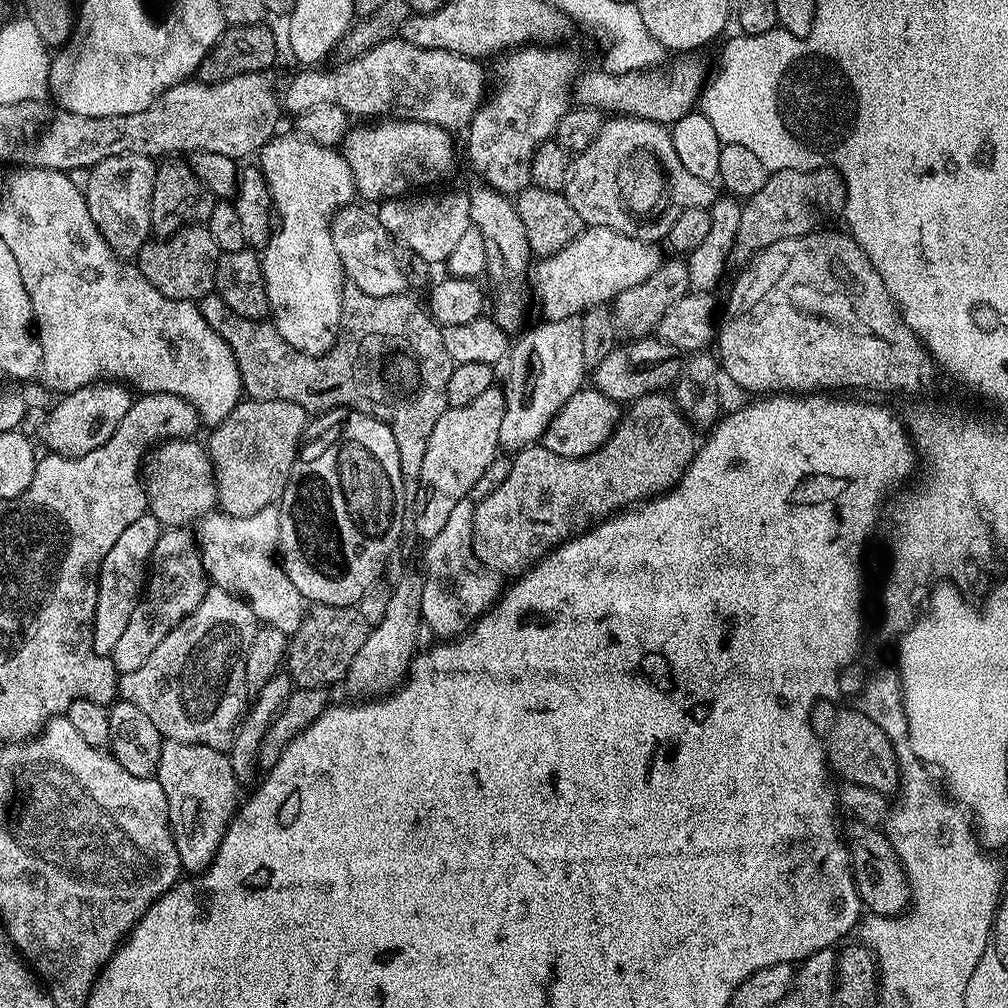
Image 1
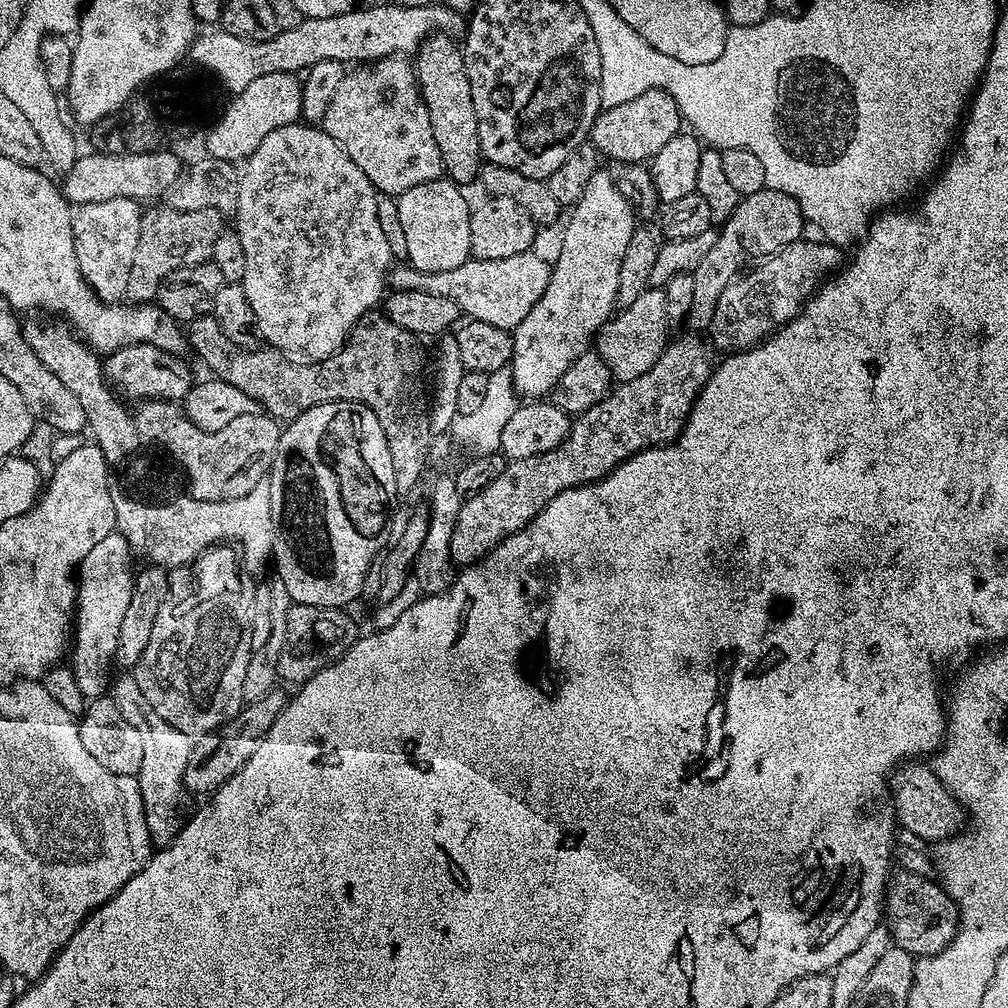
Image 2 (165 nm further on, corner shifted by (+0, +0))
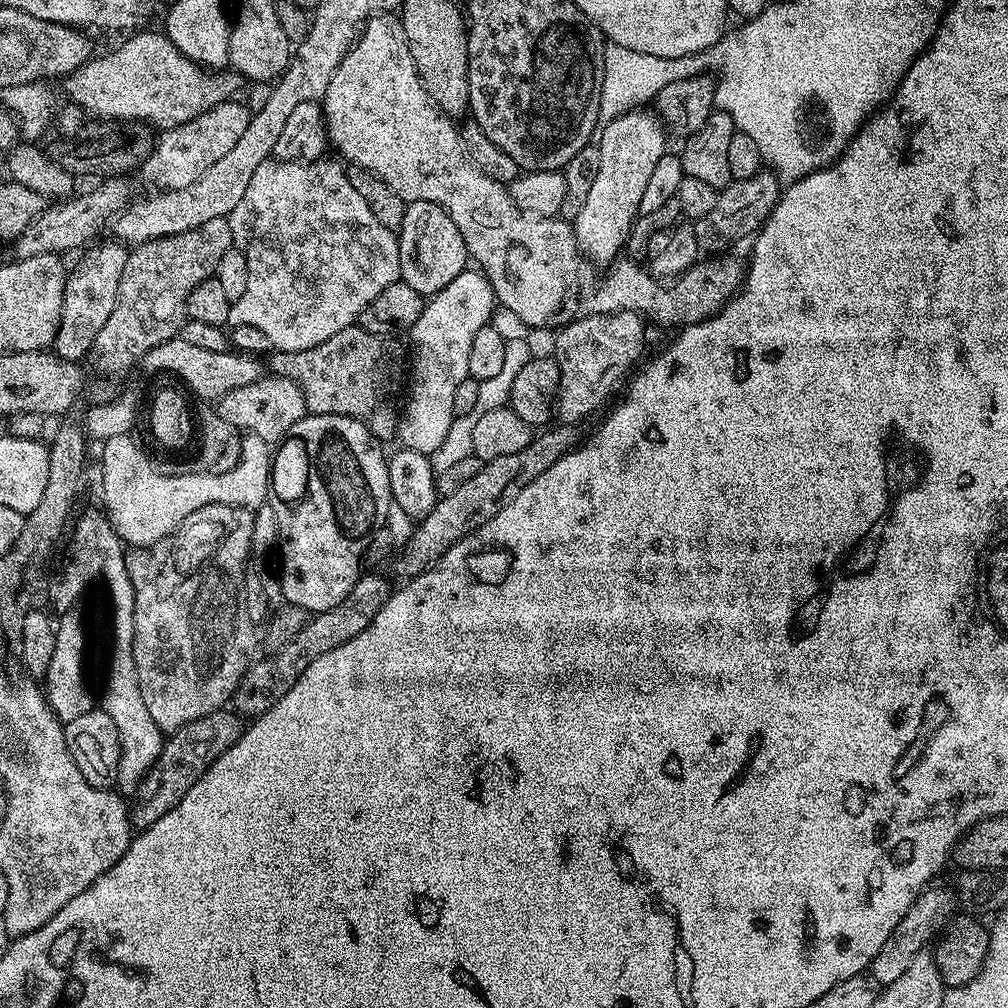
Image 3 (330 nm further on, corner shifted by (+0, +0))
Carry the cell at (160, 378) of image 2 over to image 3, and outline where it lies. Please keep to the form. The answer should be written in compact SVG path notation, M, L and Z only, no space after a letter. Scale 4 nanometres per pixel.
M173 338L147 352L142 368L145 368L148 374L168 373L176 376L179 381L183 381L185 388L197 401L218 402L223 396L230 394L230 390L239 390L241 386L250 386L252 382L263 380L266 368L260 363L257 357L242 352L202 350L202 346L193 346L191 342Z

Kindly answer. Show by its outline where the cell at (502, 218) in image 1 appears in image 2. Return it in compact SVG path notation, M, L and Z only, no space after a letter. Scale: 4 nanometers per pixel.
M446 34L429 36L420 44L414 58L414 71L424 105L430 114L430 126L434 133L434 142L442 154L442 162L447 179L467 186L480 175L482 157L478 138L478 120L471 97L469 75L466 74L463 51Z

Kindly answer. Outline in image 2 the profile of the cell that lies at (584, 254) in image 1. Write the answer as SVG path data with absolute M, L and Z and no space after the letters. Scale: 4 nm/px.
M529 250L522 254L514 254L514 258L493 260L470 258L462 262L462 266L454 266L454 270L438 272L423 272L411 266L396 266L389 271L386 280L398 292L410 290L450 298L450 302L457 304L467 319L490 322L490 326L515 330L522 318L530 314L538 298L542 298L548 280L552 277L549 261L544 261L534 253L535 251Z

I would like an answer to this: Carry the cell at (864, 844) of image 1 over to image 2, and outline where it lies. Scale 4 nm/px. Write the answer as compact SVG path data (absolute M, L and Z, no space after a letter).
M903 870L897 871L897 873L897 876L895 873L889 879L882 905L883 911L886 913L886 927L892 936L892 943L895 947L906 950L913 958L936 956L952 941L956 929L960 927L960 910L950 898L950 894L935 879Z

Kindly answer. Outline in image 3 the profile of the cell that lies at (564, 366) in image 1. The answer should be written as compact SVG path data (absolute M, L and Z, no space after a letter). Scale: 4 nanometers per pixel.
M642 111L623 112L599 129L598 175L595 176L594 186L590 186L590 194L586 202L582 202L582 210L578 210L574 221L576 244L581 253L601 266L615 261L627 245L632 226L640 215L642 193L646 190L650 173L658 158L666 155L665 125L655 111Z

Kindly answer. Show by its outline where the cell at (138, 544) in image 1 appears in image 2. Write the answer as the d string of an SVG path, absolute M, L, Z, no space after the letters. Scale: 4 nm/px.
M114 530L86 554L78 569L70 667L78 688L88 700L105 695L110 686L110 668L113 669L115 663L118 633L133 592L135 573L132 570L132 560L134 561L134 553L125 536Z

